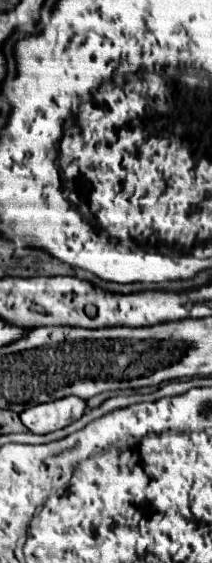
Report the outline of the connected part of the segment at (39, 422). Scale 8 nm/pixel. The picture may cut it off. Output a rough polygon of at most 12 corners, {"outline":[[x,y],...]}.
{"outline":[[64,397],[20,415],[32,433],[70,425],[86,411],[84,399]]}

